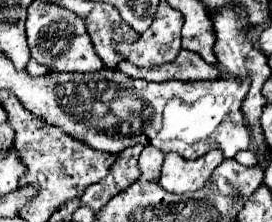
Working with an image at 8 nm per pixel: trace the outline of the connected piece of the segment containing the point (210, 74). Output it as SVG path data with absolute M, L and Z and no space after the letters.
M181 50L177 58L169 64L163 64L155 70L143 70L129 62L121 62L119 70L127 74L129 78L143 78L153 82L165 82L165 80L183 80L183 82L195 82L195 80L217 80L221 78L221 70L217 66L211 66L203 62L203 58L195 52Z

